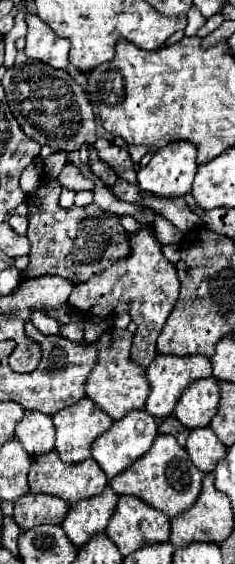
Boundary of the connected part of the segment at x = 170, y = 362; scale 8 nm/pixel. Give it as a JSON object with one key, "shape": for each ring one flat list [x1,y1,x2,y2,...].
{"shape":[[156,355,156,363,148,367,146,377,152,385,150,397,146,401,146,411,156,419,166,419,174,413,176,401,190,383,212,377,212,365,204,355,192,355,192,359]]}

